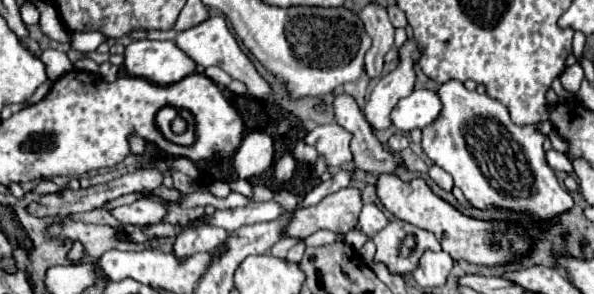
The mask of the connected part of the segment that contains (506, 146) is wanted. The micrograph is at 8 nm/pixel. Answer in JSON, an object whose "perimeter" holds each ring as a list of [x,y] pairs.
{"perimeter":[[[459,81],[443,83],[437,93],[443,111],[423,129],[421,143],[427,157],[453,177],[473,207],[487,209],[499,205],[531,213],[535,219],[553,219],[573,207],[569,191],[557,183],[553,169],[545,161],[545,137],[535,125],[513,125],[505,105],[465,89]]]}

